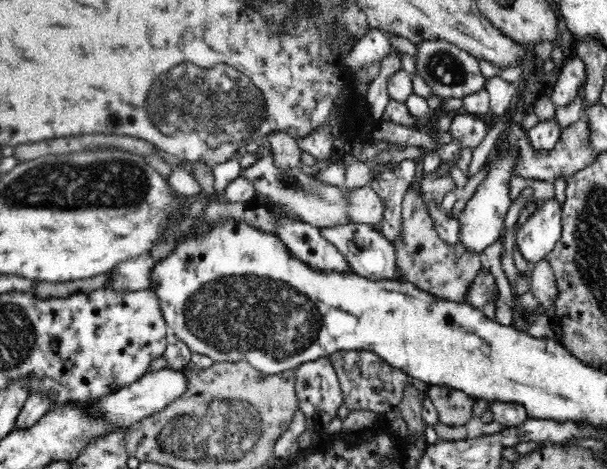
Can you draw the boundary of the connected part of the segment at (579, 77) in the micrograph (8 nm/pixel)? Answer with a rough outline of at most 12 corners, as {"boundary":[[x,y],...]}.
{"boundary":[[578,54],[562,64],[554,84],[556,108],[570,102],[588,84],[586,62]]}

